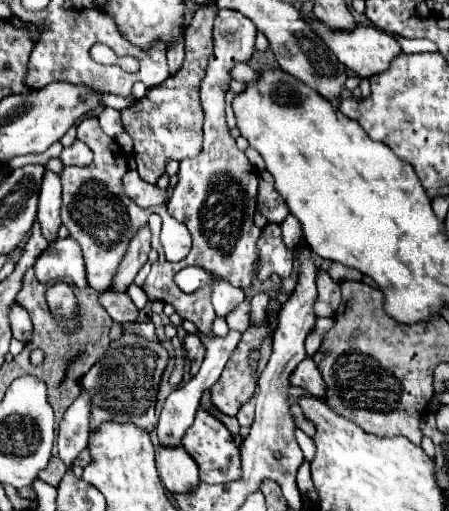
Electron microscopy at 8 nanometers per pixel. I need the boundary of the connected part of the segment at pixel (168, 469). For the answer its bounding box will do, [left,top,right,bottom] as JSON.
[156,446,200,494]

